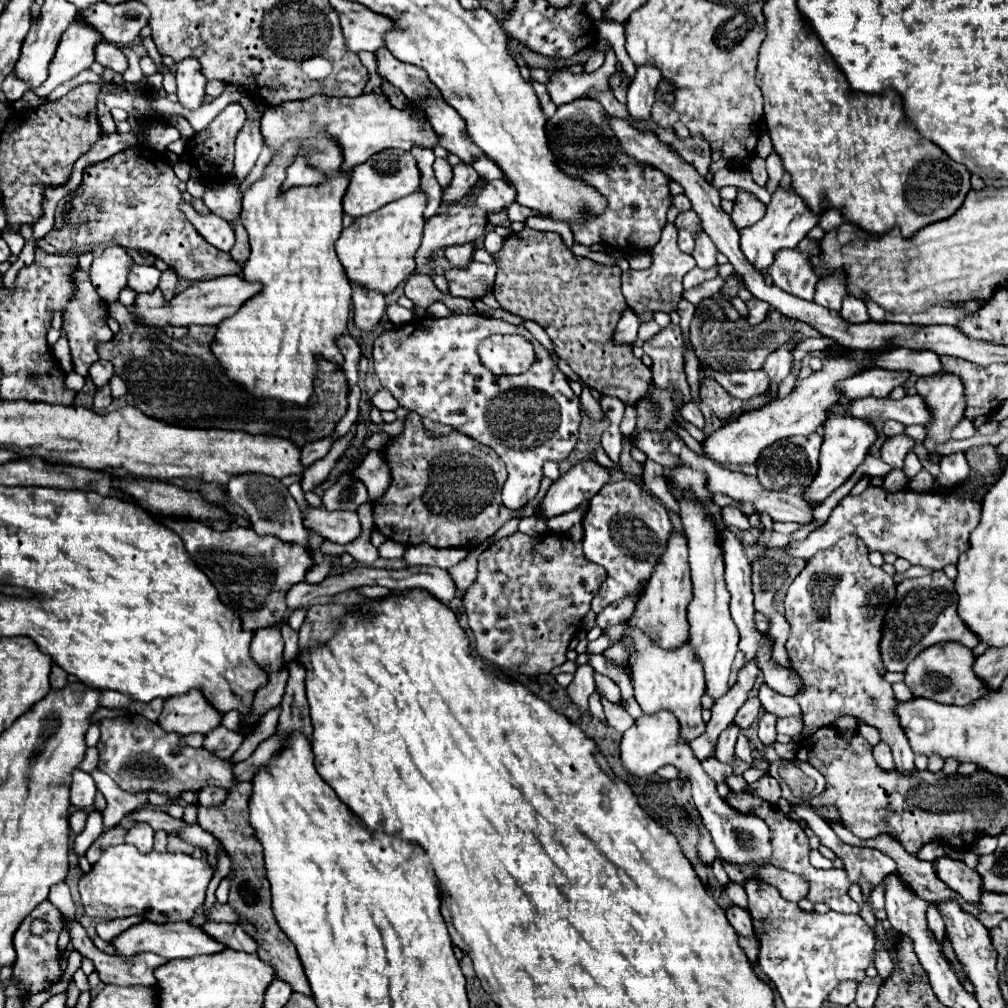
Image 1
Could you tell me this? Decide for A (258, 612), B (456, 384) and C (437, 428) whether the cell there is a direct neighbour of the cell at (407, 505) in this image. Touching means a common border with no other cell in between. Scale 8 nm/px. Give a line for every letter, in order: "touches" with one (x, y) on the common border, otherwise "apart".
A: apart
B: touches (501, 460)
C: touches (448, 434)

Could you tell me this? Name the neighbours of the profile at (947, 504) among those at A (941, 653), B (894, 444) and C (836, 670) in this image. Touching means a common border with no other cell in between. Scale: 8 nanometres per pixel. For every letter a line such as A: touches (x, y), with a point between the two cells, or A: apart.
A: apart
B: apart
C: touches (838, 540)

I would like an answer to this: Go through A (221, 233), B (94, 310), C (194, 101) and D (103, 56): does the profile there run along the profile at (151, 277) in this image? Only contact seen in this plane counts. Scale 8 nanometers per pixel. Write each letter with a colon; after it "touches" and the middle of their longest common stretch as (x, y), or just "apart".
A: apart
B: apart
C: apart
D: apart

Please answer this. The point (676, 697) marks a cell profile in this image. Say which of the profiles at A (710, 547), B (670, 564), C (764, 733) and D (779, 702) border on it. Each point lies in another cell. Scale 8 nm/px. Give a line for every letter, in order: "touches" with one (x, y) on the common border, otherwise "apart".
A: touches (700, 665)
B: touches (653, 641)
C: apart
D: apart

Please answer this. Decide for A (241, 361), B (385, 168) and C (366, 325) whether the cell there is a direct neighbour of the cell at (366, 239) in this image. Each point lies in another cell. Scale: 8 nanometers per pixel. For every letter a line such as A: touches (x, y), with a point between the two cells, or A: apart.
A: touches (339, 259)
B: touches (386, 204)
C: touches (367, 289)

